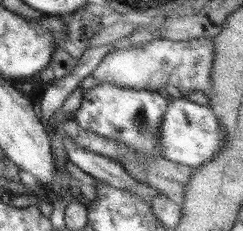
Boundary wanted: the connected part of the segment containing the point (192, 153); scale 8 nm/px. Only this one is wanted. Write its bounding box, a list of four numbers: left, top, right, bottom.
[158,98,226,167]

